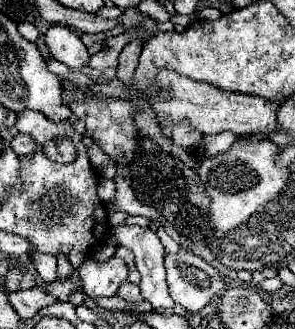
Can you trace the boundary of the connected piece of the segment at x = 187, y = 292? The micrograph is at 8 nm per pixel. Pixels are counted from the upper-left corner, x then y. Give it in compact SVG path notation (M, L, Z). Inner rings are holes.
M179 250L165 258L171 298L189 312L203 310L227 284L225 276L193 252Z

